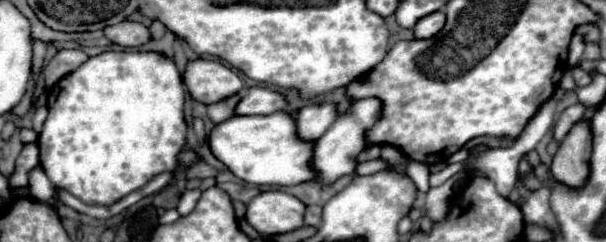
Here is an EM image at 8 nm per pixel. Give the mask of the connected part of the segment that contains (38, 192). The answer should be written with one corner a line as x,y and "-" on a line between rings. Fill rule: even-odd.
38,166
30,172
30,192
36,200
46,202
48,206
52,206
52,196
54,196
54,186
50,184
48,176
44,174
44,170

